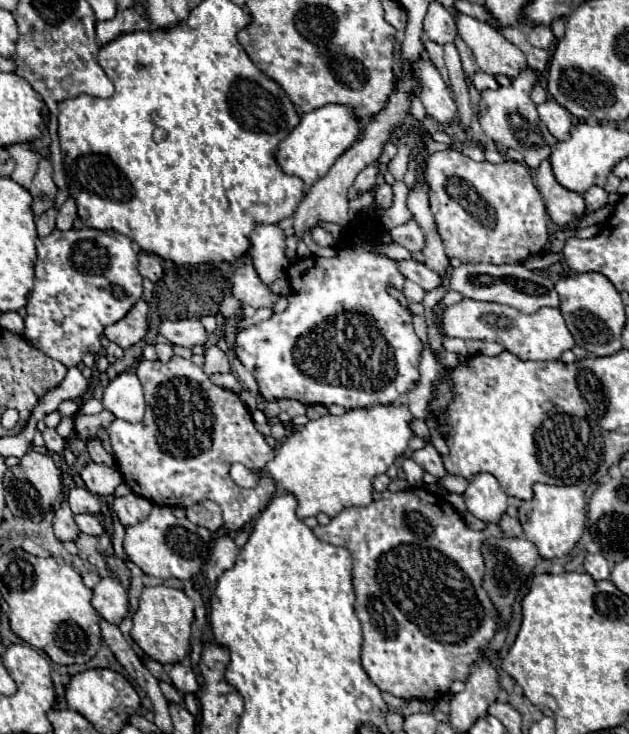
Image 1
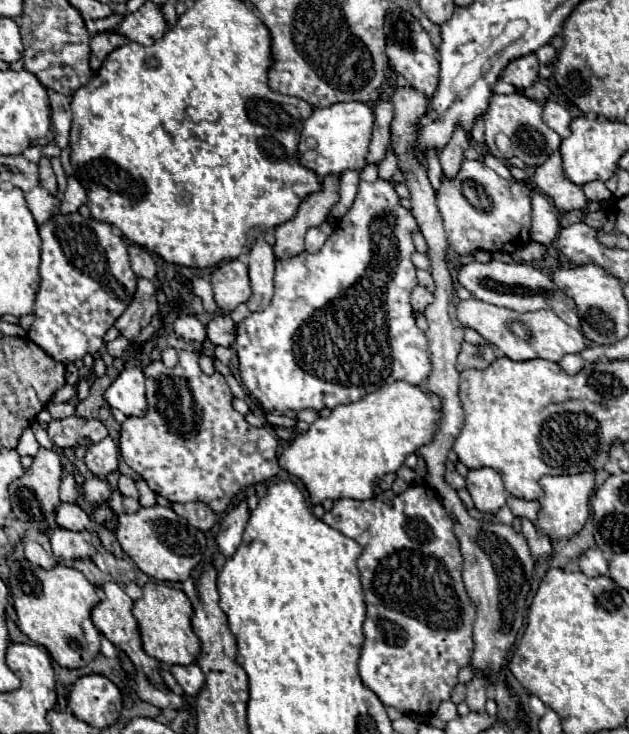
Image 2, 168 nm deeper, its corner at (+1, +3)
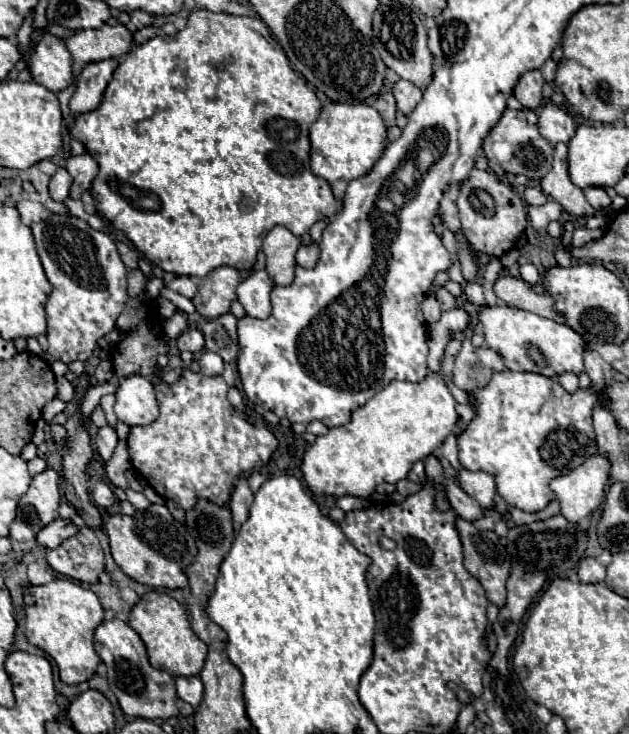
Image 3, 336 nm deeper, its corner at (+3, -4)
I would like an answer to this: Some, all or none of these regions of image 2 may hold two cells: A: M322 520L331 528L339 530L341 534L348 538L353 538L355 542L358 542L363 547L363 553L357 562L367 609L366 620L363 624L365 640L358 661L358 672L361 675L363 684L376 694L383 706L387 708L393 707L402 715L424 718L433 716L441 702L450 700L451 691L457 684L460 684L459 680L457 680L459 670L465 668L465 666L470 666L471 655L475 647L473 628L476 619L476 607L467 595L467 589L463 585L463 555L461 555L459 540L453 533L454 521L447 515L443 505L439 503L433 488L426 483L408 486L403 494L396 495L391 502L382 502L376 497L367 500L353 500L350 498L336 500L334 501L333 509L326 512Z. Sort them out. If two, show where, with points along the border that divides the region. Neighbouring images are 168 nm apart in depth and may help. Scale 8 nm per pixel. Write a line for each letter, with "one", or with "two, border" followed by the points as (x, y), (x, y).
A: one

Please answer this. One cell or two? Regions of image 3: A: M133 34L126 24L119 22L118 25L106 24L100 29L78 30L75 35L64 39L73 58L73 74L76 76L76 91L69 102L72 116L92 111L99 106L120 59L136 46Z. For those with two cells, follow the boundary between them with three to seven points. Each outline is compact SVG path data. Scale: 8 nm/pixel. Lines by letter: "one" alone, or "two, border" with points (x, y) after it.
A: two, border (119, 59), (109, 57), (88, 62), (80, 69), (78, 76)

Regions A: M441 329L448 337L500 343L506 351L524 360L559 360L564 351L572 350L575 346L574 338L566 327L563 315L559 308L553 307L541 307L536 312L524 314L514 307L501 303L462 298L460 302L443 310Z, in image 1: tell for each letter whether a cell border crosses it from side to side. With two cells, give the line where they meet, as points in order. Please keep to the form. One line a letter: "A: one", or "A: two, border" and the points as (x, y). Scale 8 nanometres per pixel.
A: one

